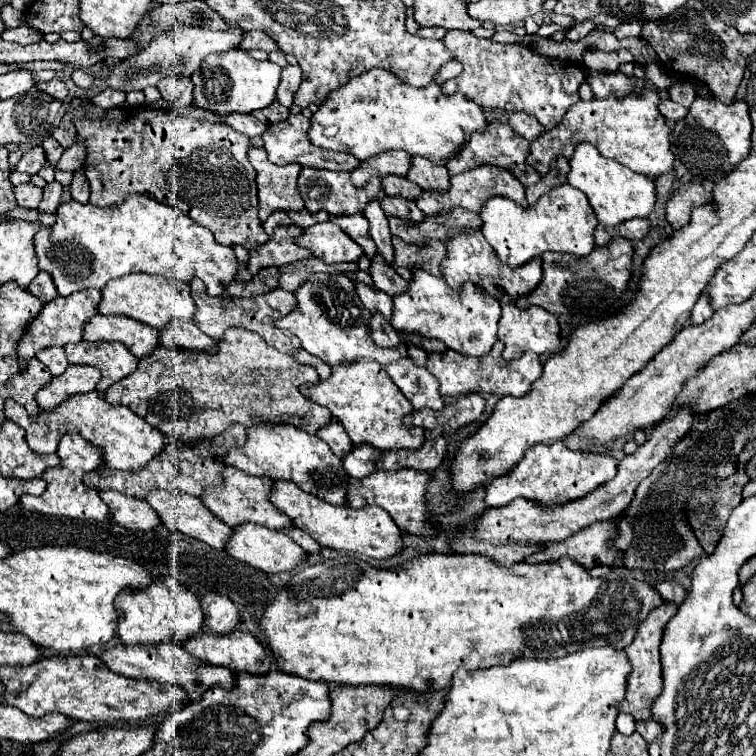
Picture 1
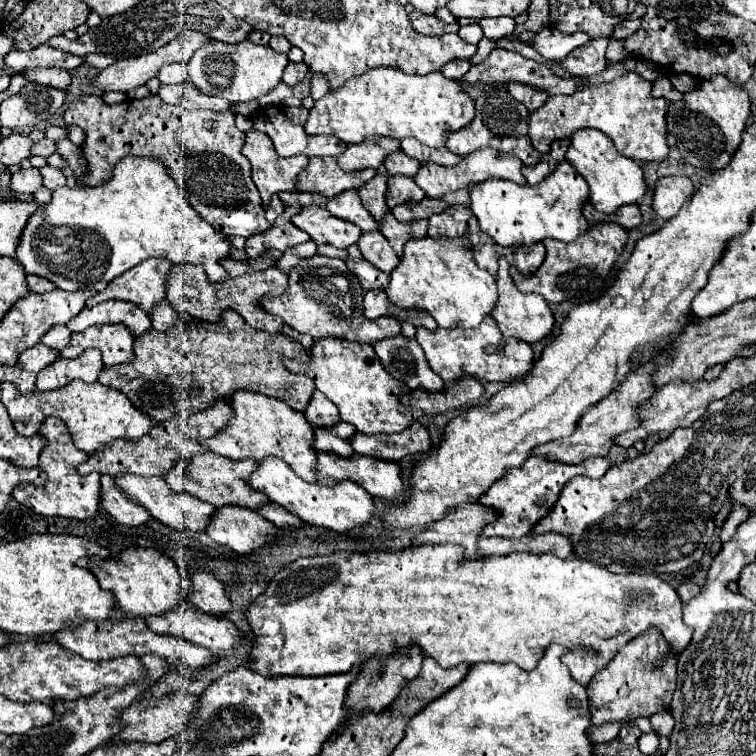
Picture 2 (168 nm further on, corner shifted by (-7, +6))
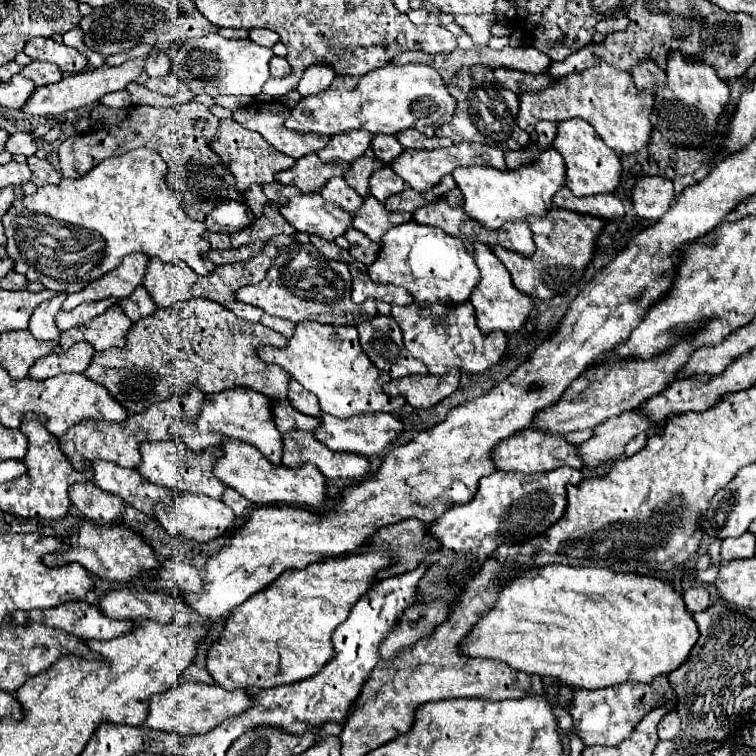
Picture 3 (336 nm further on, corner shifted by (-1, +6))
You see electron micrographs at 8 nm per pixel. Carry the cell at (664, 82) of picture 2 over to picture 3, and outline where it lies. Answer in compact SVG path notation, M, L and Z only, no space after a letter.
M653 60L635 64L631 70L631 76L637 88L663 88L665 86L665 72Z

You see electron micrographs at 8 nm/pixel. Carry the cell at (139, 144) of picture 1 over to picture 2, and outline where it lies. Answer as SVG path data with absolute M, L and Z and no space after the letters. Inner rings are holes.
M81 94L67 104L63 118L67 126L79 126L87 136L81 146L89 162L83 184L103 186L111 178L113 166L125 156L157 158L165 164L185 200L221 234L249 238L271 228L251 178L249 160L241 154L245 134L237 130L231 112L189 112L181 106L165 104L159 96L109 106L95 94ZM211 122L215 122L215 128L207 126Z

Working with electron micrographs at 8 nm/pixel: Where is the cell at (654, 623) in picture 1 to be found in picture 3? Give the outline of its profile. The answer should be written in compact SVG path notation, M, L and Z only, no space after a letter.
M655 678L655 682L645 686L609 686L601 690L575 690L571 700L571 718L573 718L573 734L589 746L617 746L625 738L631 736L635 726L647 716L653 708L663 706L675 694L671 692L671 684L667 678Z

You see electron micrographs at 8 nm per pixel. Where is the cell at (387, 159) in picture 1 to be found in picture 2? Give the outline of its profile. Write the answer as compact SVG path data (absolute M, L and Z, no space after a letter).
M369 136L361 144L353 144L337 158L341 170L353 172L353 170L365 170L375 168L379 170L385 162L385 158L393 152L401 150L401 142L393 138L381 138L381 136Z

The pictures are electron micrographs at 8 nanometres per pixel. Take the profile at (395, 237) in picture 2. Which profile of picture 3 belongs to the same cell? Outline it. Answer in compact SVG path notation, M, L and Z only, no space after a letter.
M365 198L357 214L353 216L353 226L361 232L365 232L373 242L381 242L381 236L391 228L389 212L377 198Z

